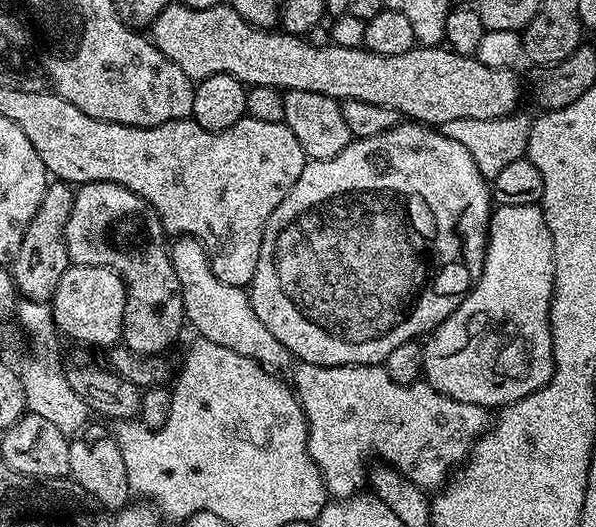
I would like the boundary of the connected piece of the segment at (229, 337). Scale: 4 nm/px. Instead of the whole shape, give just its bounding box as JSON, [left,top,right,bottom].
[169,235,491,497]

